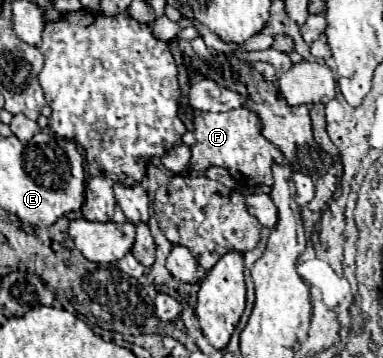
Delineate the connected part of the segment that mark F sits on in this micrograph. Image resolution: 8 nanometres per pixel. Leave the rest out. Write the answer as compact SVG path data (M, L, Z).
M246 107L240 109L232 109L226 113L204 113L204 111L196 111L194 113L194 135L196 135L196 143L192 145L192 159L190 165L196 171L206 171L210 165L218 165L228 169L228 173L242 185L272 185L272 163L284 163L282 153L278 151L278 147L274 143L270 143L260 131L262 131L262 123L258 119L258 115Z

